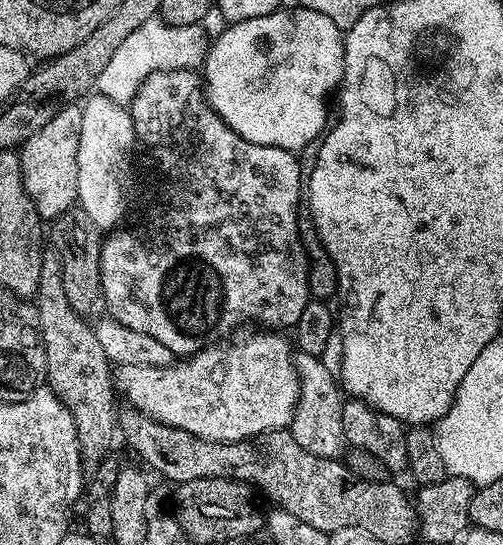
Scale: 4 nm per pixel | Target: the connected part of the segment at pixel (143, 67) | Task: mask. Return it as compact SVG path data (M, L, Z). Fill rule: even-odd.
M163 19L142 23L142 27L138 27L138 31L127 37L118 51L114 51L110 63L102 67L96 76L95 92L119 105L131 106L138 87L142 87L150 75L167 69L192 69L203 62L210 44L209 38L204 38L204 28L203 24L168 25Z

